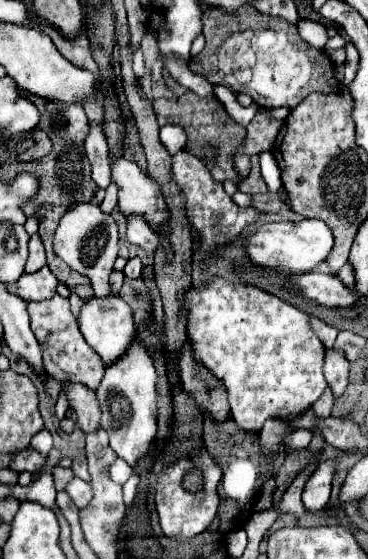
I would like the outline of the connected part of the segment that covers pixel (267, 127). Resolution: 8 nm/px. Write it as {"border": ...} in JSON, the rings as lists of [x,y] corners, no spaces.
{"border":[[[258,112],[252,118],[252,122],[246,126],[246,138],[236,148],[236,154],[234,154],[234,166],[240,178],[246,178],[250,172],[248,164],[250,164],[252,154],[266,152],[272,148],[280,128],[282,128],[282,122],[270,118],[266,112]]]}

